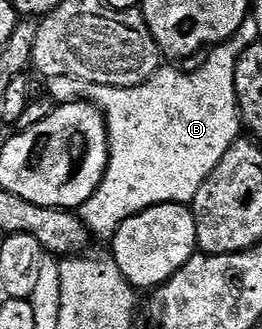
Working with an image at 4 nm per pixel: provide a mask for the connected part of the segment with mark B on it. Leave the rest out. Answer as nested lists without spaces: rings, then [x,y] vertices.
[[[232,44],[211,47],[208,59],[193,74],[161,69],[148,82],[134,88],[99,86],[93,82],[67,83],[73,99],[87,100],[97,107],[108,124],[108,167],[100,186],[79,207],[78,217],[93,235],[115,235],[127,218],[149,210],[151,206],[188,204],[214,168],[233,149],[236,133],[242,130],[242,118],[236,100],[236,62],[238,51]]]

